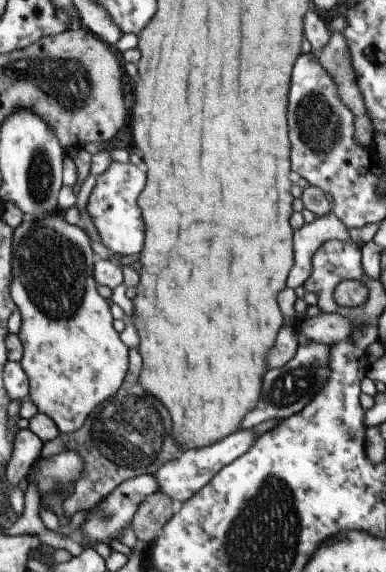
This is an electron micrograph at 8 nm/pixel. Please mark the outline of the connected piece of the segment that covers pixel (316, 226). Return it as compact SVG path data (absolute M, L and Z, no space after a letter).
M330 210L322 216L315 216L309 223L304 223L294 231L294 266L288 274L286 286L296 288L310 276L312 253L327 240L352 241L348 238L344 223Z

